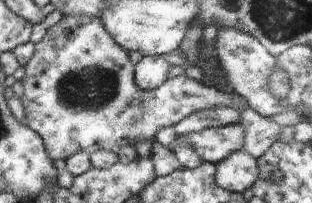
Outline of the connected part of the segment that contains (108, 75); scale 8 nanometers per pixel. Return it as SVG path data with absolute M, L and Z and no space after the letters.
M62 16L59 22L47 30L44 38L35 43L30 61L25 65L26 73L21 79L24 96L21 100L25 109L27 125L42 140L48 157L67 160L76 152L87 154L98 150L118 154L123 146L142 141L154 141L161 127L176 125L185 117L215 107L234 108L238 111L249 105L244 97L232 90L222 90L188 78L185 74L168 78L153 90L143 90L135 82L135 65L129 53L112 37L100 18L90 16Z

